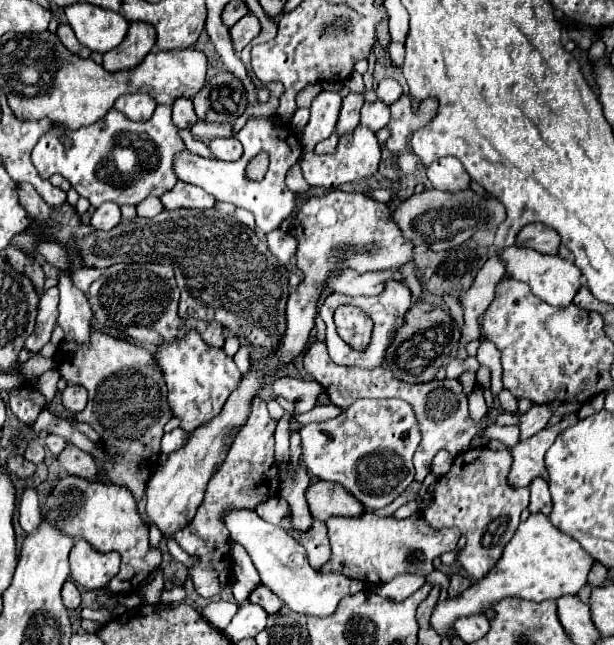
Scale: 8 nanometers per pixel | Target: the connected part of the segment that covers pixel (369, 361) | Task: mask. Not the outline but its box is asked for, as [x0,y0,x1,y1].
[321,280,413,368]

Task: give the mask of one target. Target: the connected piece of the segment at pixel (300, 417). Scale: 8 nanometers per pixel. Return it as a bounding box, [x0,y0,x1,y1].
[295,404,341,424]

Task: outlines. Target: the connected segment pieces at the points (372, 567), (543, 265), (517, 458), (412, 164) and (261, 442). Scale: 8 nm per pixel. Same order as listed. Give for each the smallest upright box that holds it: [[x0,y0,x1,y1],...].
[[319,510,461,584],[499,246,583,306],[509,412,577,488],[385,94,439,176],[175,396,279,598]]

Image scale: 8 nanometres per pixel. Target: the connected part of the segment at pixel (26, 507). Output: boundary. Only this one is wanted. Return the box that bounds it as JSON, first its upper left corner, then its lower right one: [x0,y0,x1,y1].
[19,490,41,534]

